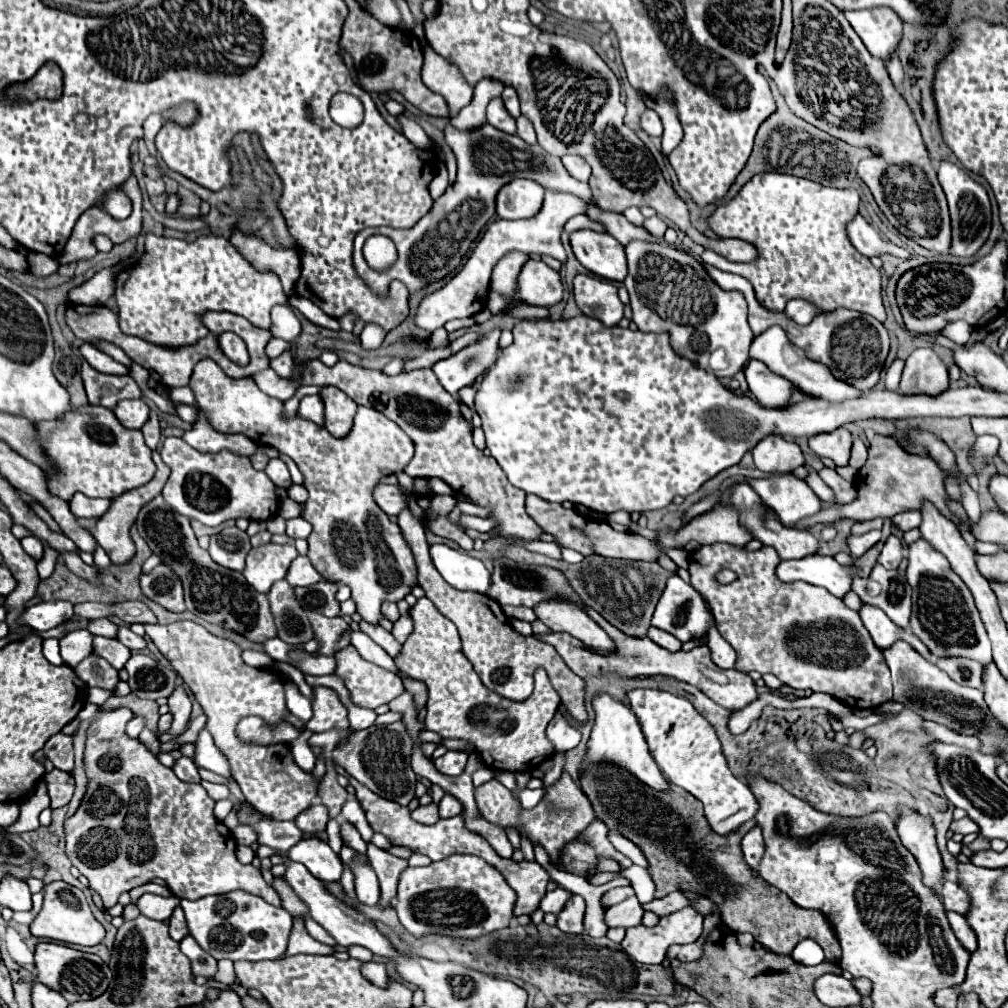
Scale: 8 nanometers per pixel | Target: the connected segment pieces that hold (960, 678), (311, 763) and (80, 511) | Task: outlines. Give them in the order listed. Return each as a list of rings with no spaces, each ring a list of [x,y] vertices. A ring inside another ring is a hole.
[[[939,658],[937,666],[947,672],[951,680],[955,680],[961,686],[971,686],[971,688],[981,688],[981,674],[983,666],[979,662],[971,662],[967,658]]]
[[[305,730],[302,736],[289,745],[296,764],[306,772],[311,772],[316,763],[316,757],[307,743],[312,734],[311,731]]]
[[[75,494],[75,498],[71,500],[69,508],[75,512],[77,518],[99,518],[107,508],[109,508],[111,500],[93,500],[87,498],[85,494]]]

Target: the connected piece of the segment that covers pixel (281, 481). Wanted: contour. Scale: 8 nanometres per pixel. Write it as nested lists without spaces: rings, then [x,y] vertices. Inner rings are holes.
[[[273,458],[273,460],[269,460],[269,464],[267,464],[267,468],[265,468],[265,474],[275,482],[275,486],[279,486],[279,488],[289,488],[291,484],[293,484],[293,480],[291,480],[291,474],[289,474],[289,468],[287,468],[287,464],[281,460],[281,458]]]

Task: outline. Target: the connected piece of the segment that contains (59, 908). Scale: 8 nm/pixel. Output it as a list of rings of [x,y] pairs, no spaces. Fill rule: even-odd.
[[[51,882],[43,888],[43,892],[45,892],[43,908],[31,924],[33,936],[49,938],[49,940],[65,942],[65,944],[79,944],[79,946],[95,946],[95,944],[103,942],[105,928],[93,916],[91,908],[85,900],[85,894],[79,888],[75,888],[67,882]]]

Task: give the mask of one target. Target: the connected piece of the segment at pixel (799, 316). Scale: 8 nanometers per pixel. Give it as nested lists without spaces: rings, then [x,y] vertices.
[[[797,298],[797,300],[791,300],[791,302],[787,302],[787,308],[785,308],[785,314],[789,316],[789,318],[793,318],[797,324],[811,324],[811,320],[815,318],[815,316],[819,316],[823,310],[819,308],[819,306],[815,306],[815,304],[811,304],[811,302],[805,302],[805,300],[801,300],[801,298]]]

